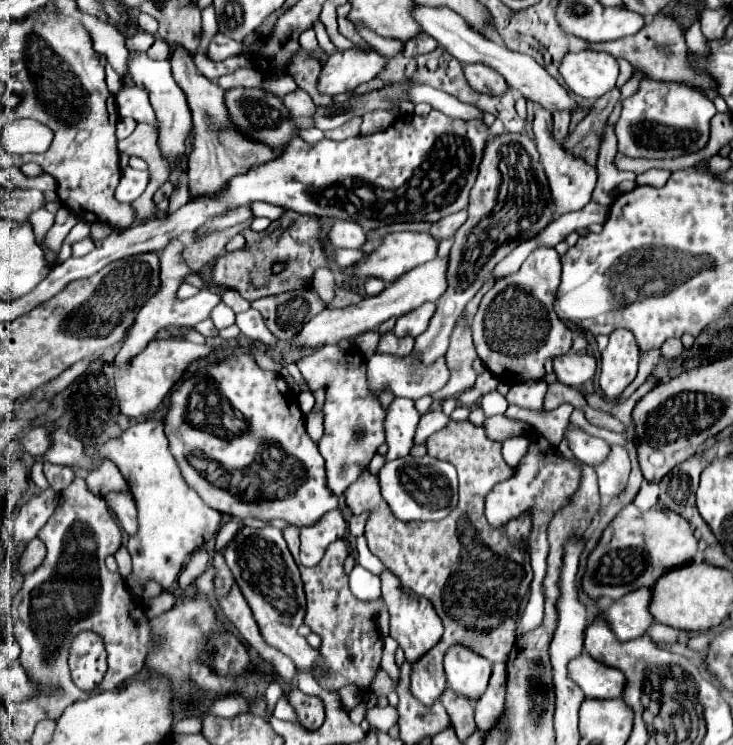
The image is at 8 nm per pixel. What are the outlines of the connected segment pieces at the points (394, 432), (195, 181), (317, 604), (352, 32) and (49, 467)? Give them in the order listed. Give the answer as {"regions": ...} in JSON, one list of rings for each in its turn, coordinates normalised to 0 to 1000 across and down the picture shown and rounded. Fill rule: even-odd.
{"regions":[[[[539,533],[536,541],[528,549],[528,562],[525,562],[525,584],[528,584],[528,595],[531,595],[531,605],[528,605],[528,616],[544,616],[544,613],[555,613],[563,603],[563,589],[566,589],[566,579],[572,570],[574,554],[569,554],[566,541],[558,536],[547,536]]],[[[239,63],[233,74],[233,95],[241,114],[255,128],[258,146],[263,152],[263,205],[255,213],[258,221],[258,256],[261,264],[271,262],[291,262],[299,259],[307,251],[307,243],[323,232],[340,230],[340,224],[351,221],[351,216],[367,216],[378,211],[372,200],[362,200],[362,195],[345,195],[345,189],[334,189],[326,179],[318,179],[318,168],[312,168],[312,157],[307,157],[307,119],[288,111],[282,103],[277,103],[263,82],[263,74],[252,63]]],[[[392,705],[386,710],[386,721],[411,764],[411,777],[416,783],[416,799],[419,799],[416,839],[422,839],[427,850],[432,850],[441,858],[435,874],[441,879],[449,909],[441,911],[438,919],[443,925],[465,925],[468,919],[484,914],[487,919],[492,919],[492,925],[501,925],[503,914],[509,911],[520,890],[523,860],[512,842],[512,828],[523,817],[523,807],[517,804],[509,809],[495,809],[476,793],[476,774],[471,772],[468,764],[476,737],[468,723],[449,732],[443,750],[435,758],[416,761],[408,756],[408,707]]],[[[476,4],[473,7],[467,7],[460,13],[460,28],[461,28],[461,42],[479,54],[483,60],[492,60],[494,63],[501,63],[501,66],[506,66],[506,62],[502,58],[498,58],[495,52],[492,52],[491,47],[487,44],[484,35],[476,26],[473,26],[473,20],[476,20]]],[[[67,619],[59,621],[59,635],[61,635],[61,640],[64,640],[70,656],[78,659],[78,662],[86,659],[89,654],[94,654],[94,651],[100,648],[100,643],[102,643],[97,627],[75,624],[75,621],[67,621]]]]}

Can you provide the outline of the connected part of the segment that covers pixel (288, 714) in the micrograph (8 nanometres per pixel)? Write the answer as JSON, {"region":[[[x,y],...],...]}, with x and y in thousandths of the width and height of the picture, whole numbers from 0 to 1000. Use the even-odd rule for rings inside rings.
{"region":[[[386,930],[386,933],[383,933],[383,938],[378,941],[375,954],[372,954],[372,962],[383,965],[383,968],[394,968],[394,970],[400,970],[400,973],[408,973],[408,962],[405,962],[405,957],[402,957],[400,946],[394,944],[394,938],[389,936],[389,930]]]}

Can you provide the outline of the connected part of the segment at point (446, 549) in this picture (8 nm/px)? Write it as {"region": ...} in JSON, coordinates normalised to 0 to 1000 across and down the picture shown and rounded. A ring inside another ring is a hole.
{"region":[[[615,565],[607,576],[591,581],[580,592],[580,597],[583,597],[585,611],[618,621],[626,635],[626,678],[613,694],[607,694],[607,699],[599,702],[599,699],[547,699],[547,697],[542,697],[531,686],[531,678],[525,675],[525,670],[520,667],[514,638],[509,638],[503,630],[495,630],[492,640],[482,651],[476,651],[476,656],[471,659],[471,670],[473,670],[473,678],[482,686],[482,691],[490,691],[495,686],[506,689],[501,707],[498,707],[498,721],[501,721],[506,742],[514,745],[523,753],[523,758],[547,777],[550,788],[561,791],[563,796],[569,796],[574,801],[583,801],[588,809],[596,809],[596,823],[602,826],[602,831],[610,831],[610,844],[607,844],[602,860],[591,871],[585,871],[580,877],[580,882],[569,885],[561,898],[563,936],[572,938],[577,946],[588,946],[607,925],[604,879],[613,866],[623,863],[623,858],[618,858],[621,850],[643,850],[643,871],[648,877],[656,877],[670,890],[692,887],[692,882],[705,860],[705,852],[703,852],[705,823],[708,823],[708,812],[711,812],[714,801],[719,799],[722,785],[727,780],[727,764],[724,764],[722,742],[716,734],[719,721],[724,715],[724,694],[711,691],[683,707],[667,705],[667,699],[662,694],[664,662],[673,656],[673,651],[703,638],[703,630],[694,627],[683,611],[683,595],[667,589],[662,576],[648,573],[643,565]],[[629,823],[653,823],[653,834],[651,834],[651,828],[648,831],[643,828],[643,834],[640,834],[640,828],[634,828]]]}

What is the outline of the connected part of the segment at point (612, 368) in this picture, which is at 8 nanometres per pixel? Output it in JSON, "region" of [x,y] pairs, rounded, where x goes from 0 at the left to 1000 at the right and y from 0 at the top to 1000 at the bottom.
{"region":[[[836,444],[831,463],[820,474],[820,506],[817,517],[828,536],[842,536],[850,522],[866,509],[872,487],[872,468],[866,452],[853,444]]]}

